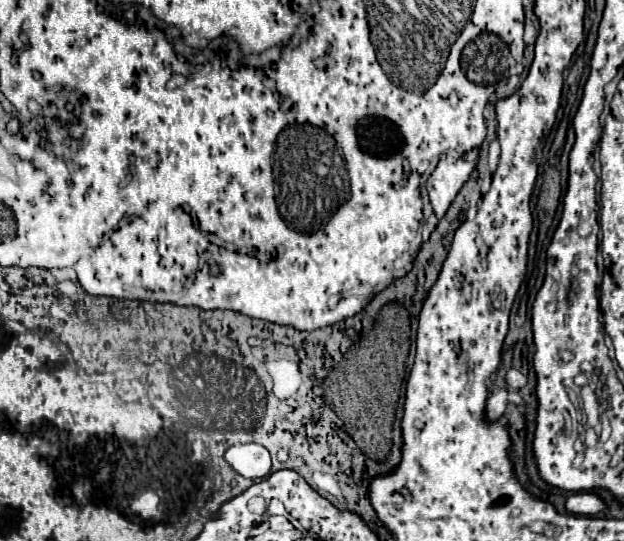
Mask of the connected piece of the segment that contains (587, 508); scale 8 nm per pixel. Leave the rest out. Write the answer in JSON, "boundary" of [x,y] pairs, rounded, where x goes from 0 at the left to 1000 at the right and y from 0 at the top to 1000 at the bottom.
{"boundary":[[[931,908],[931,911],[915,915],[909,922],[905,937],[909,937],[909,945],[915,945],[921,952],[957,952],[973,941],[966,922],[950,908]]]}

